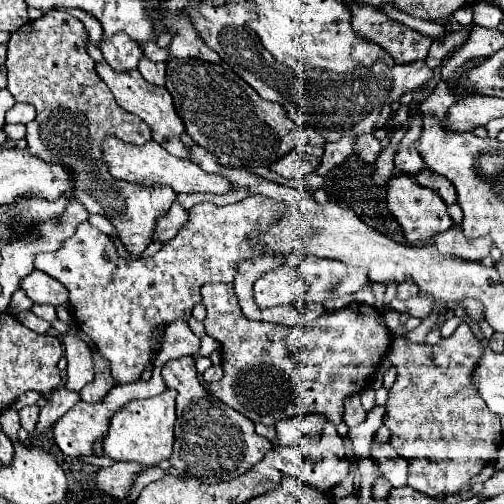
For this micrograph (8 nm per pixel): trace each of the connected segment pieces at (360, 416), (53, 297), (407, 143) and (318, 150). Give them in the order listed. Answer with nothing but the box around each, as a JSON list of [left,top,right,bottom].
[[343,395,367,427],[21,271,67,305],[395,115,425,175],[269,145,323,179]]

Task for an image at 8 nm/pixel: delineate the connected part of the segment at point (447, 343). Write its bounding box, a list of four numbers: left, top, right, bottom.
[383,323,503,499]

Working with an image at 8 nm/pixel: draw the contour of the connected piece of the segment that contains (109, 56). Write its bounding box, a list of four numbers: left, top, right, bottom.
[99,33,143,71]

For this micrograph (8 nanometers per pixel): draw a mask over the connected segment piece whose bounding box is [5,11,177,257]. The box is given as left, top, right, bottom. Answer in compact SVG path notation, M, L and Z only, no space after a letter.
M49 11L45 17L37 21L29 21L11 33L11 39L7 43L9 47L7 63L5 63L5 67L9 69L7 89L11 91L15 101L29 103L37 109L37 117L31 123L27 123L25 139L27 139L29 151L45 161L63 163L65 167L69 167L75 173L75 199L83 201L89 213L99 213L105 219L109 219L113 227L117 229L119 239L123 241L127 251L133 257L139 257L153 243L155 223L173 205L177 193L171 187L139 187L127 181L117 181L109 175L107 167L103 165L101 141L107 135L113 135L125 143L143 145L151 139L151 131L145 121L141 121L139 117L131 115L129 111L117 105L113 93L97 75L95 61L85 51L85 39L87 39L87 31L83 23L77 21L73 15L69 15L67 11Z

